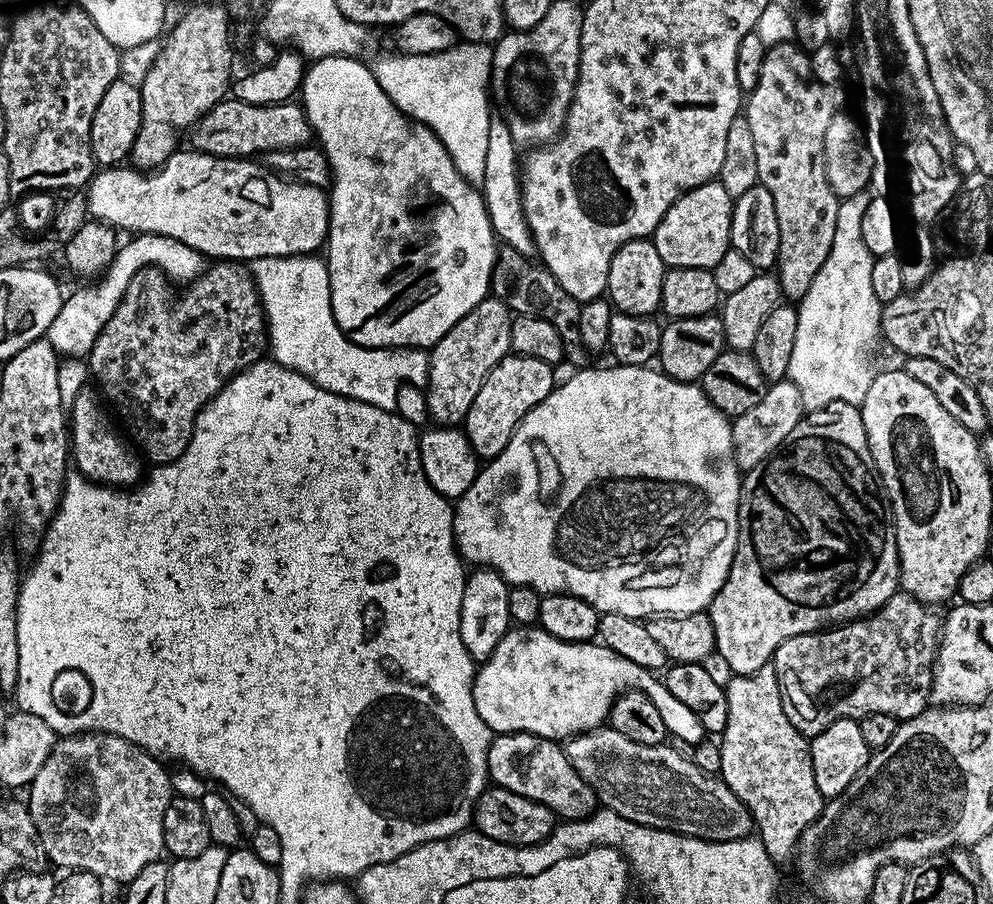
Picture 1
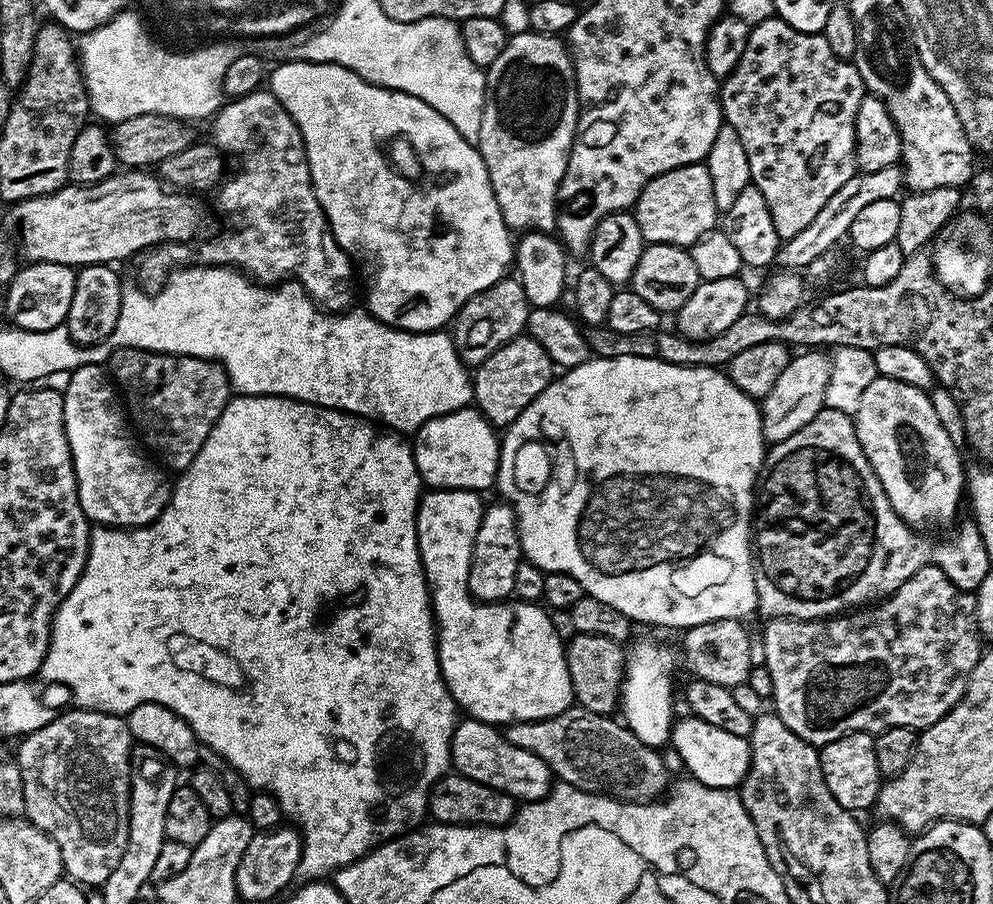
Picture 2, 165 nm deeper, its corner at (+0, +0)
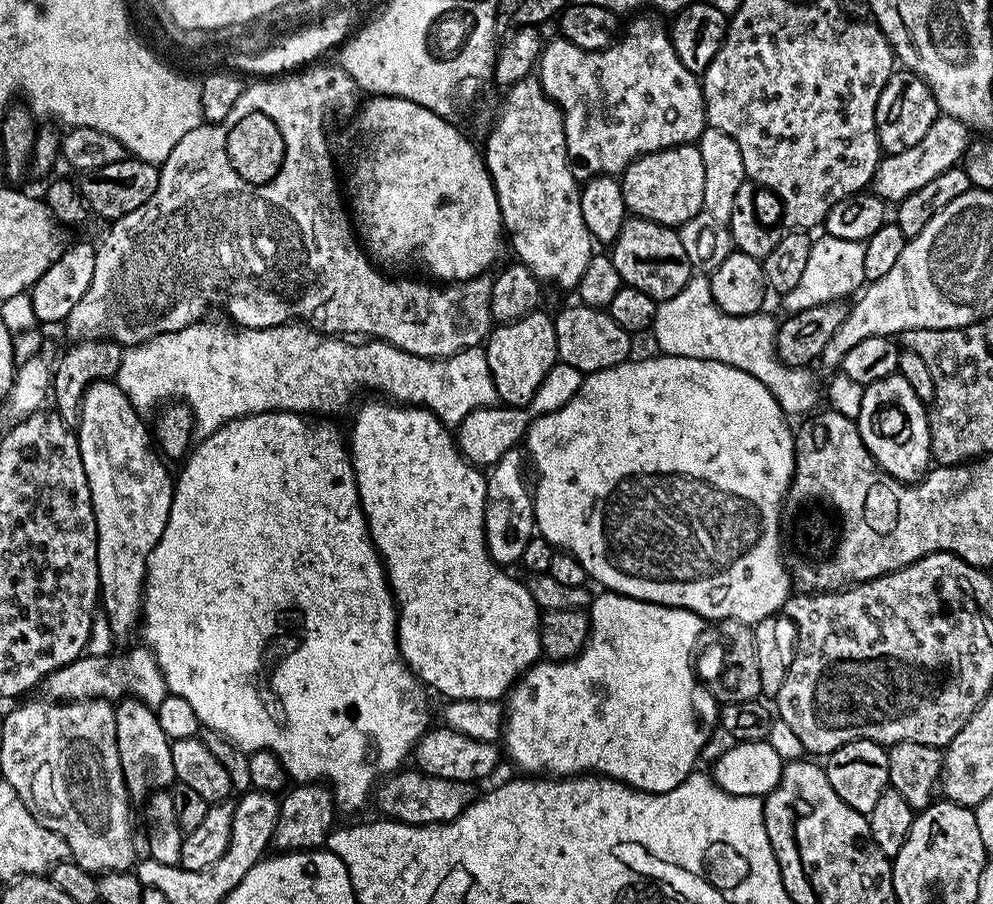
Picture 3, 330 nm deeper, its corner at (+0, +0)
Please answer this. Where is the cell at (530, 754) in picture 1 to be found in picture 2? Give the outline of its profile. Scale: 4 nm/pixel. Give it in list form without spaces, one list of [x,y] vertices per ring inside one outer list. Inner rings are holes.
[[[471,718],[461,719],[454,730],[451,767],[459,775],[482,782],[482,786],[494,786],[494,790],[502,790],[518,802],[541,800],[554,783],[550,766],[538,754],[530,754],[530,750],[521,750],[514,742],[505,740],[497,725]]]

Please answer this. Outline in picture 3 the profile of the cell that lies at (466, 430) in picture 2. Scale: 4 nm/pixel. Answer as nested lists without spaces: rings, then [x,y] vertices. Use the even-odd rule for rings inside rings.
[[[557,361],[543,378],[530,403],[479,408],[468,414],[456,428],[457,448],[469,463],[480,468],[492,467],[500,460],[502,454],[517,447],[525,439],[533,421],[564,406],[579,390],[583,377],[584,374],[576,367]]]

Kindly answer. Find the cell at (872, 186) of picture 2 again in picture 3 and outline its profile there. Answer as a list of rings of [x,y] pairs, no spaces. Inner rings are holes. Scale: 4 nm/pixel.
[[[939,115],[935,122],[926,130],[922,142],[918,146],[910,146],[910,150],[902,150],[885,155],[876,168],[874,177],[874,192],[885,202],[899,202],[906,198],[906,194],[914,194],[926,186],[926,182],[938,178],[942,170],[957,167],[963,161],[964,152],[968,149],[970,129],[953,116]]]

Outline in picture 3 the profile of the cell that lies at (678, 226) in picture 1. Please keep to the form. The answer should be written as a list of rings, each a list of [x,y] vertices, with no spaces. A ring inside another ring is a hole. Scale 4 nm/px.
[[[695,143],[679,144],[673,148],[659,148],[656,152],[639,156],[630,167],[624,169],[619,182],[622,186],[625,209],[633,217],[642,220],[679,226],[685,224],[690,218],[694,218],[694,214],[698,214],[704,207],[702,189],[706,183],[706,170],[702,166],[700,149]]]

